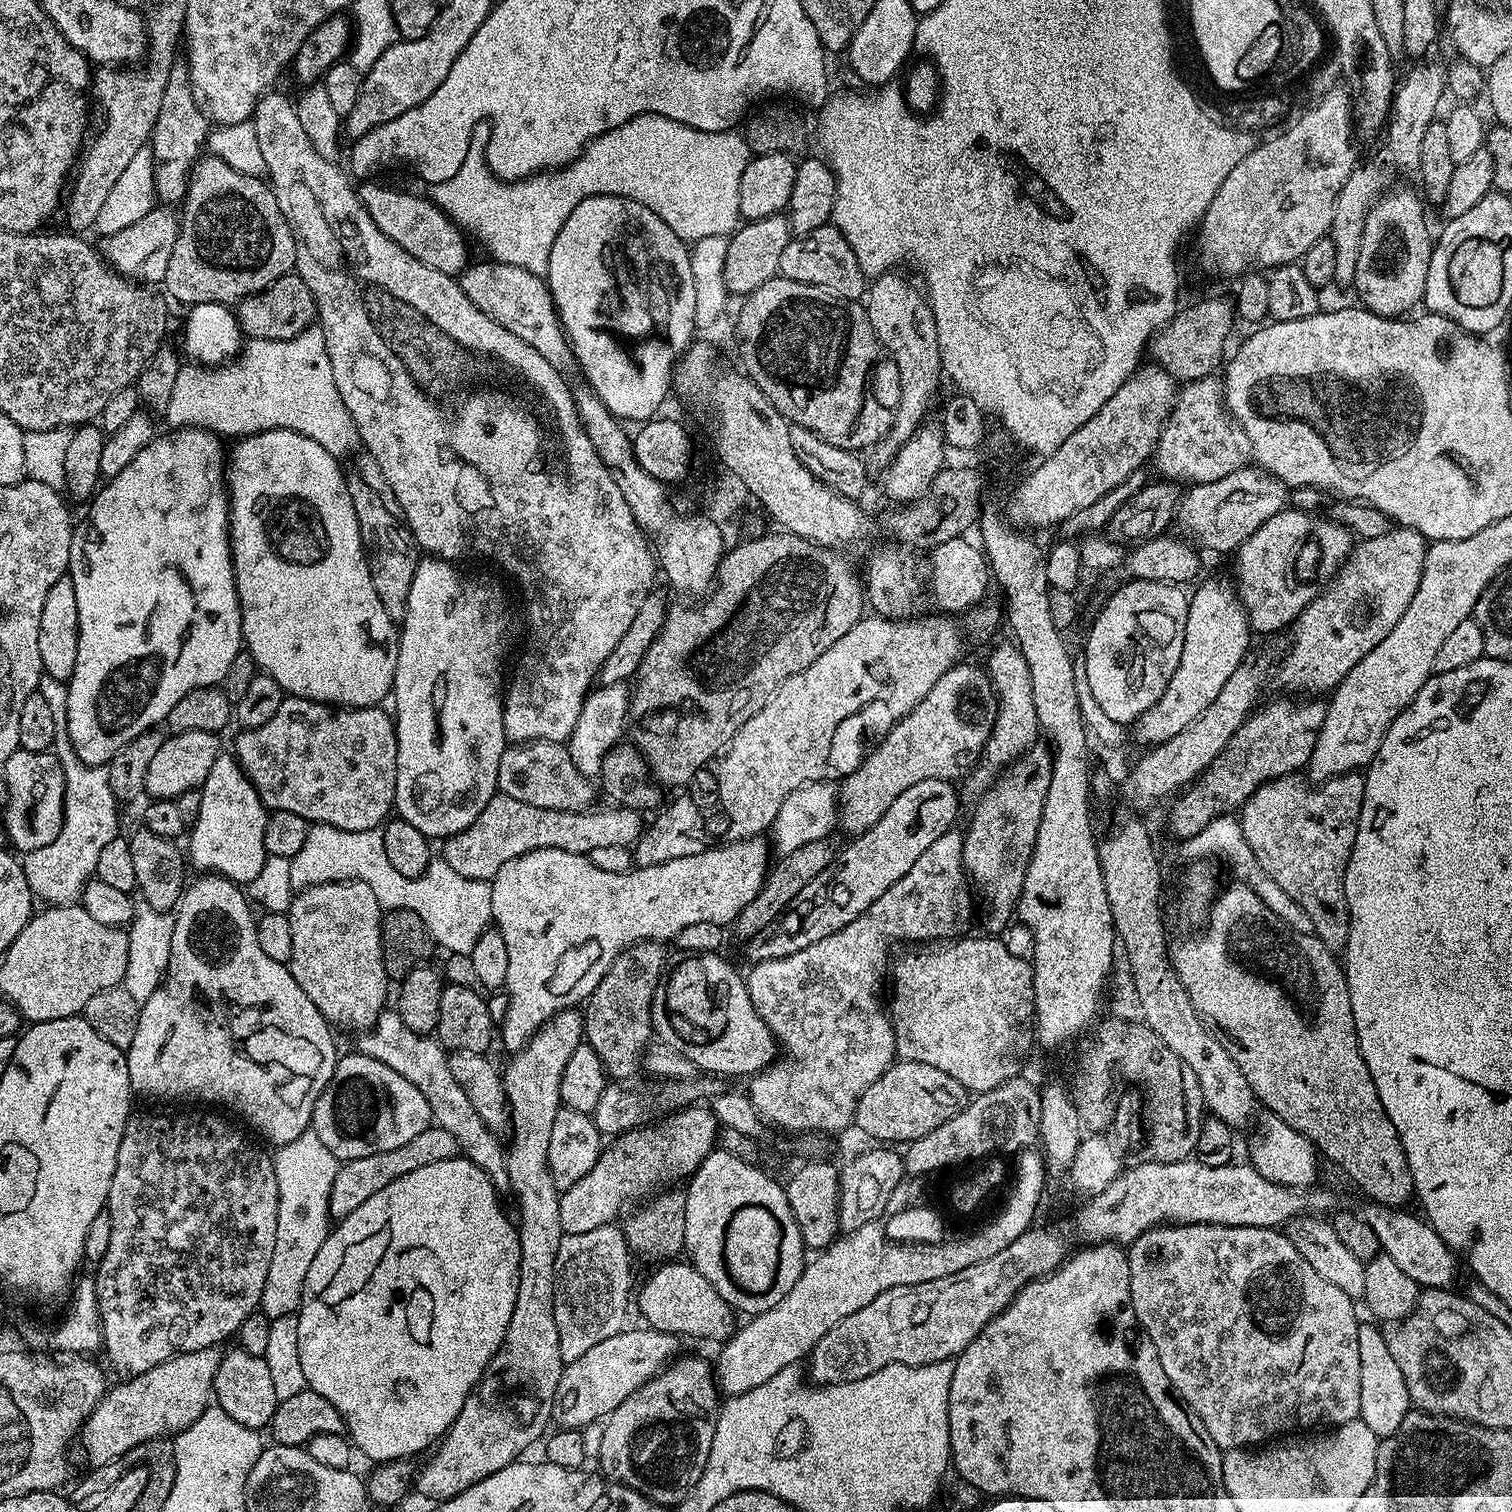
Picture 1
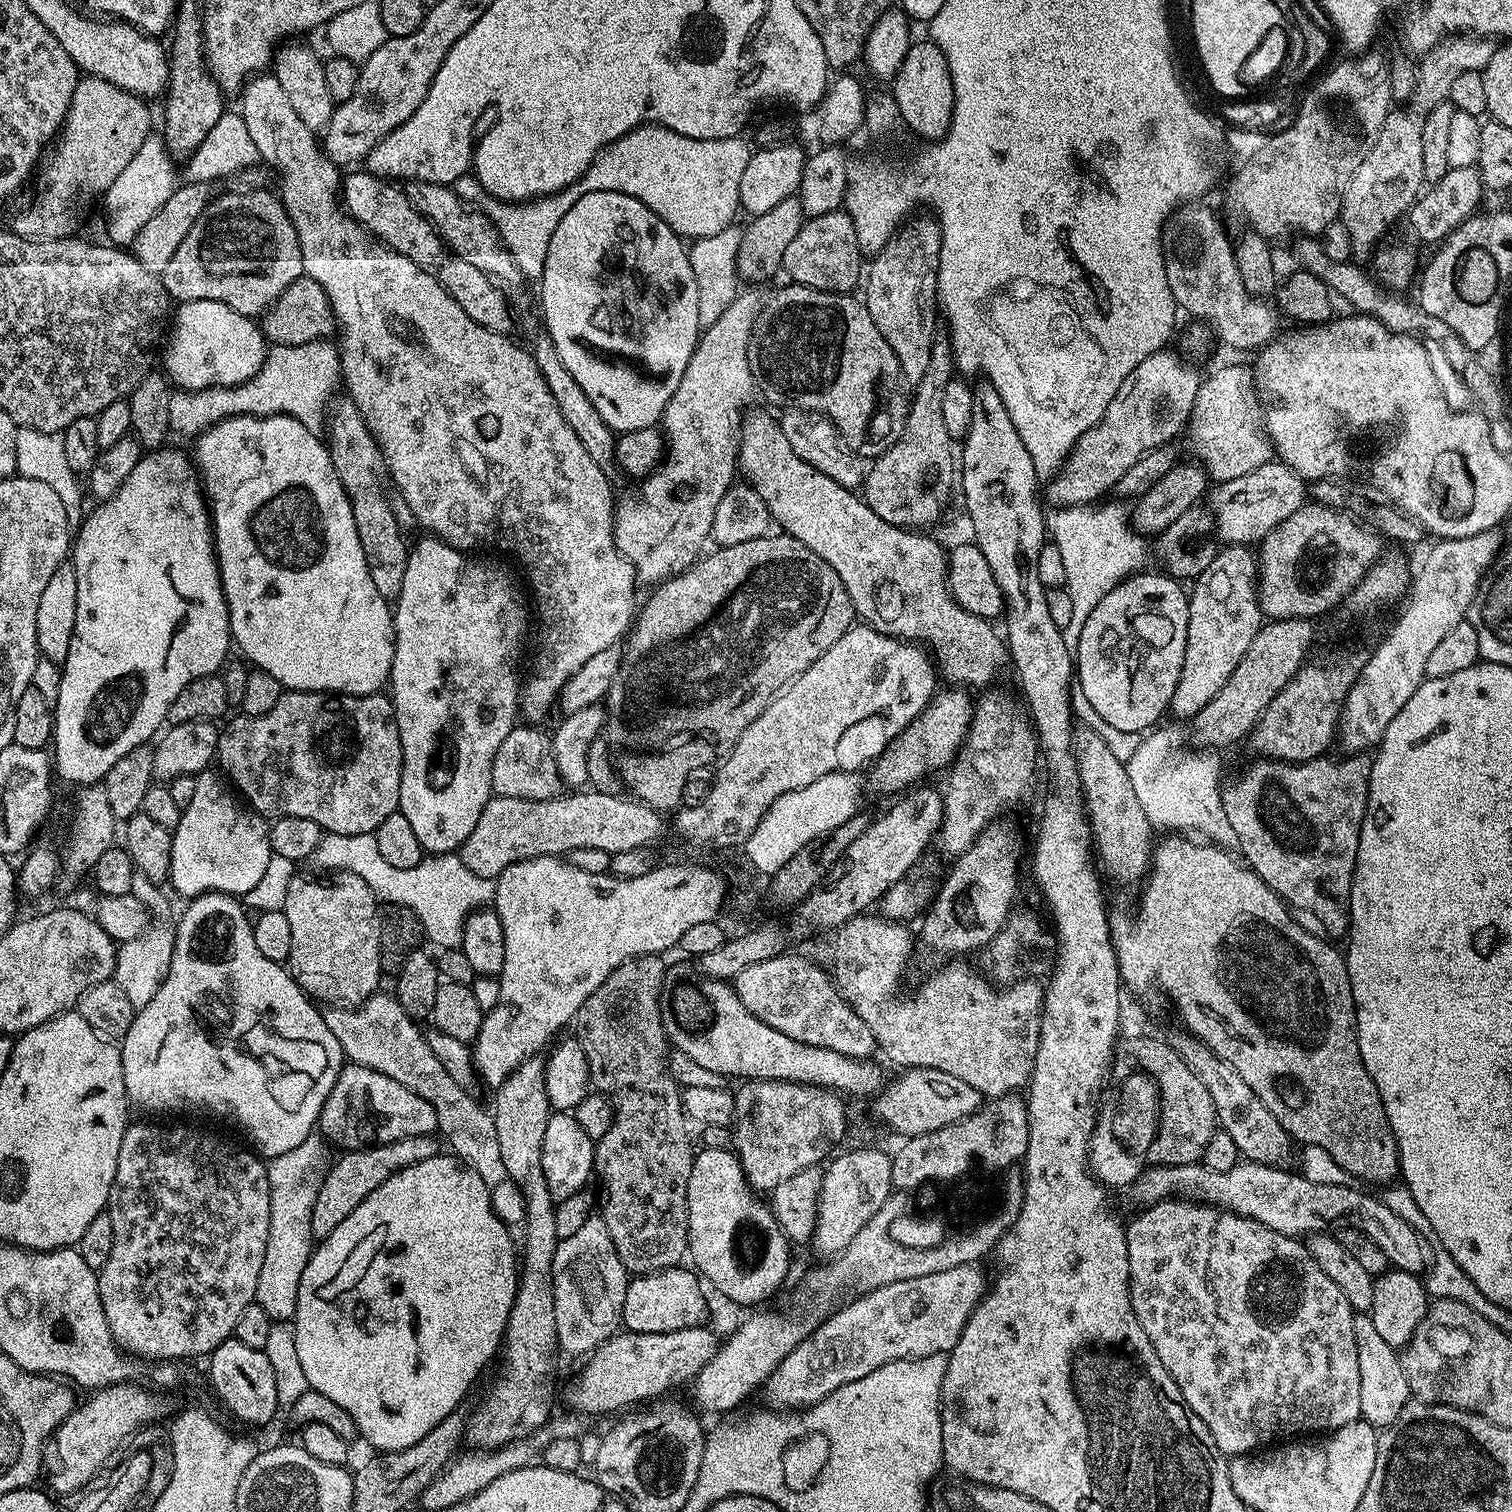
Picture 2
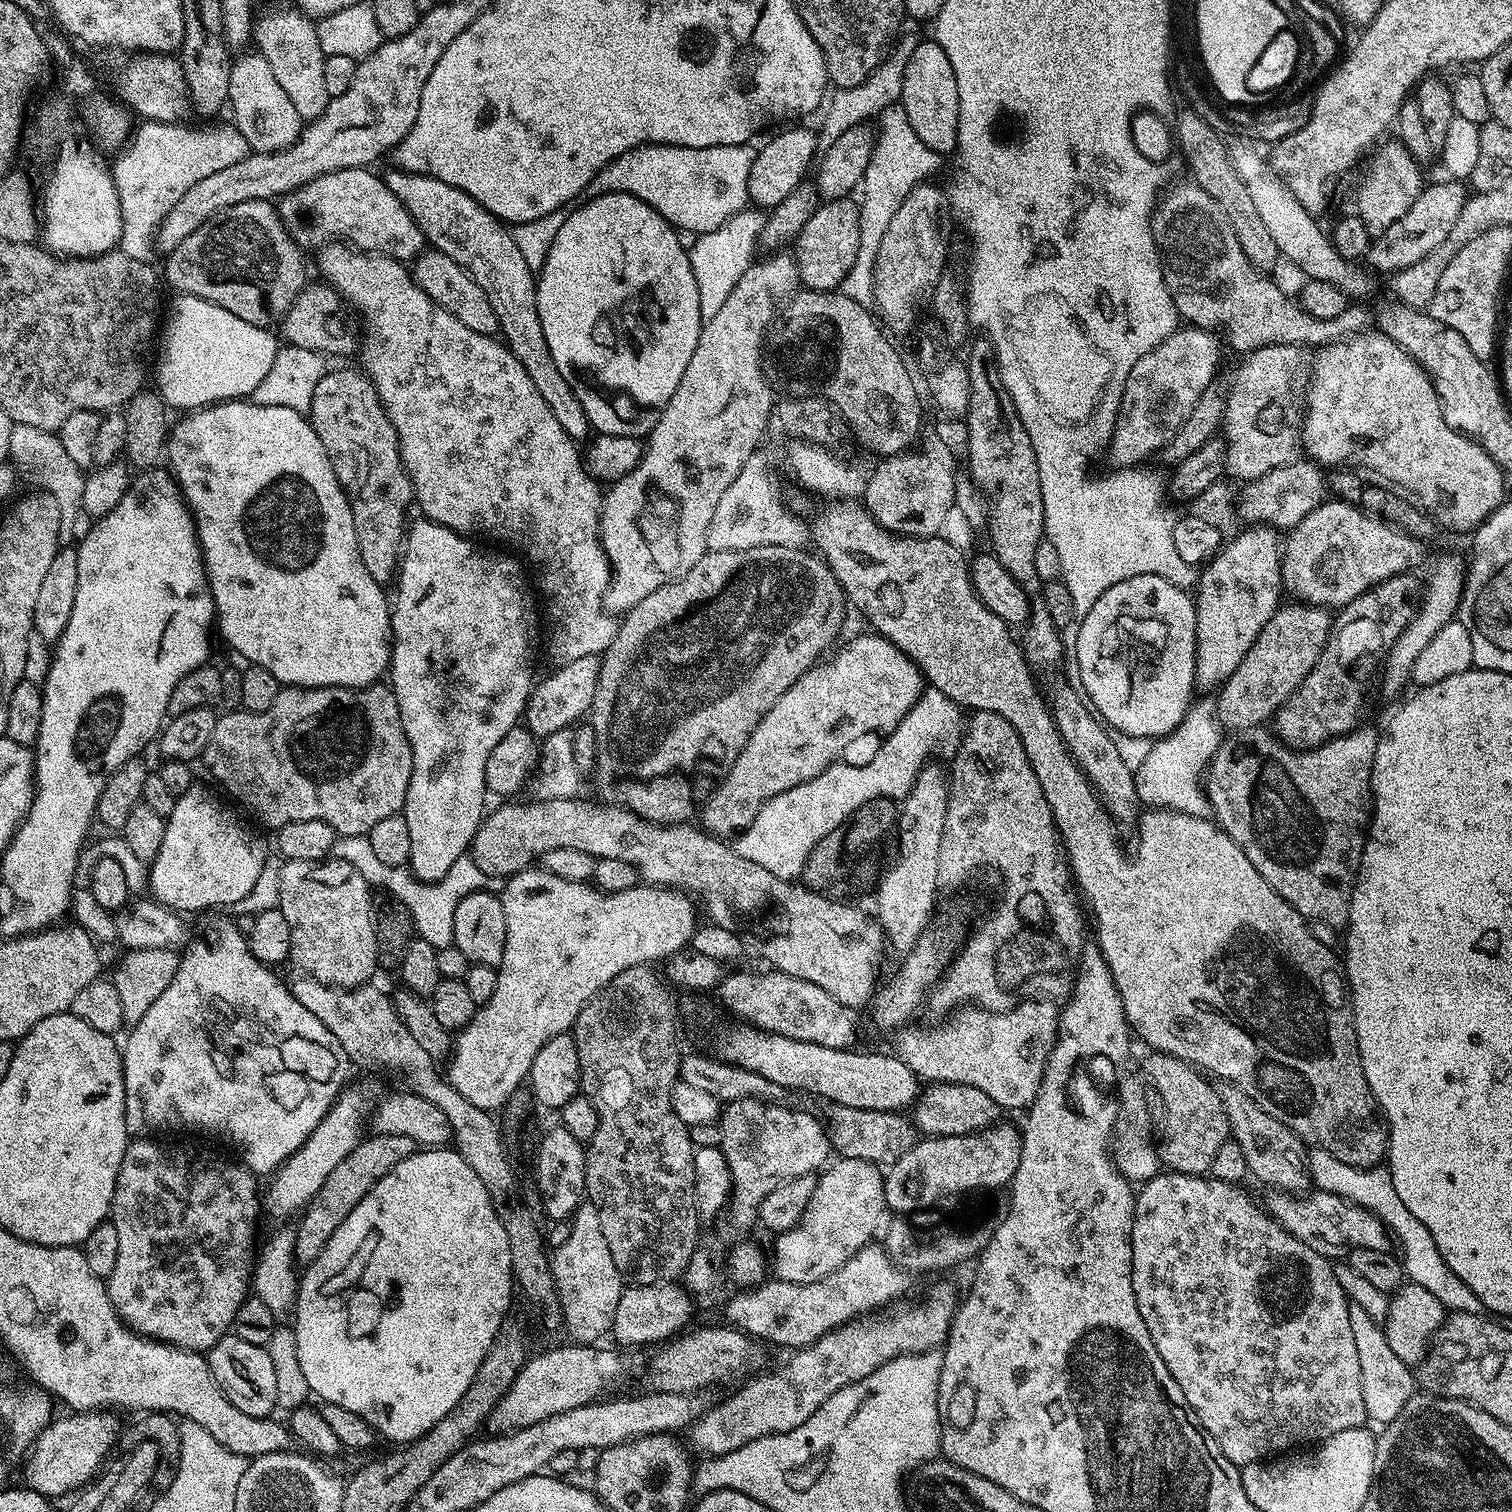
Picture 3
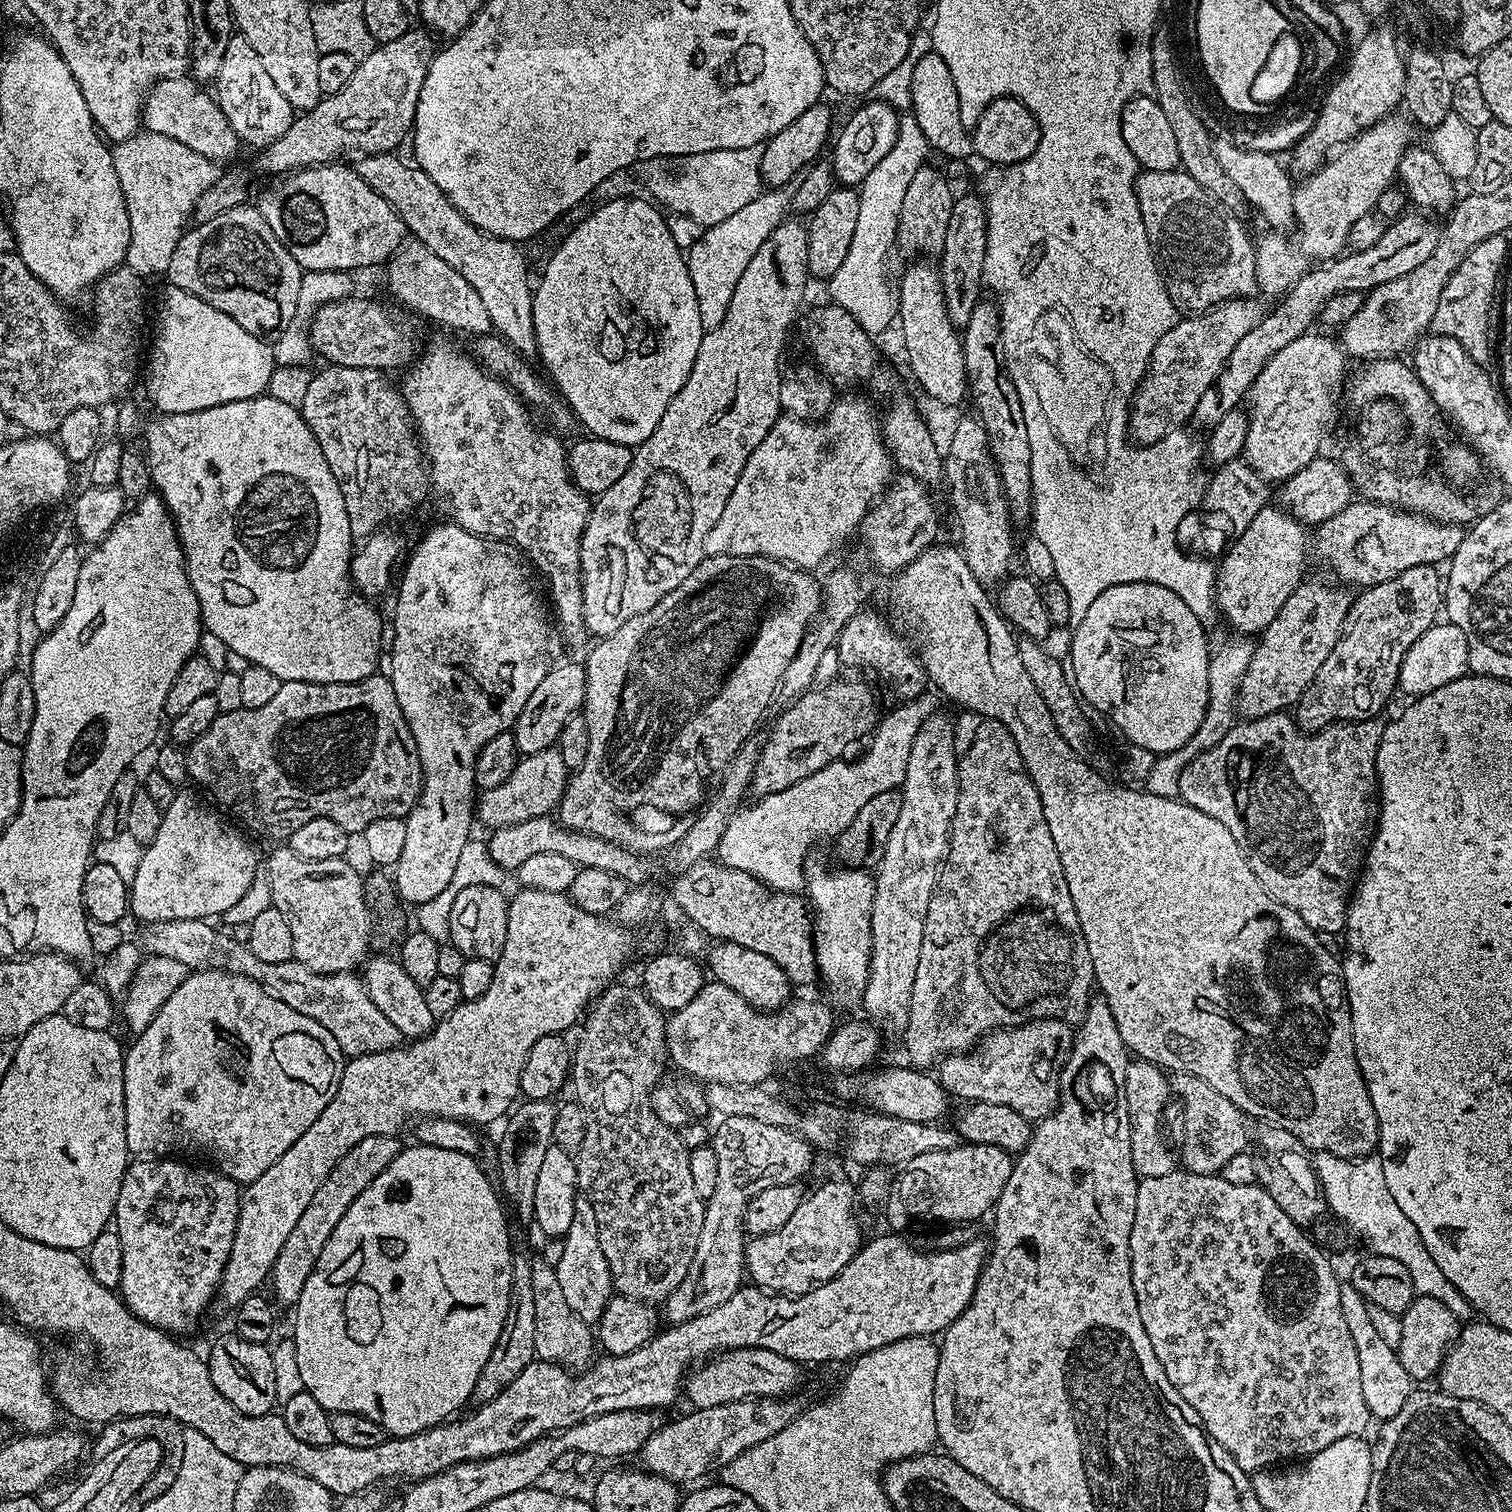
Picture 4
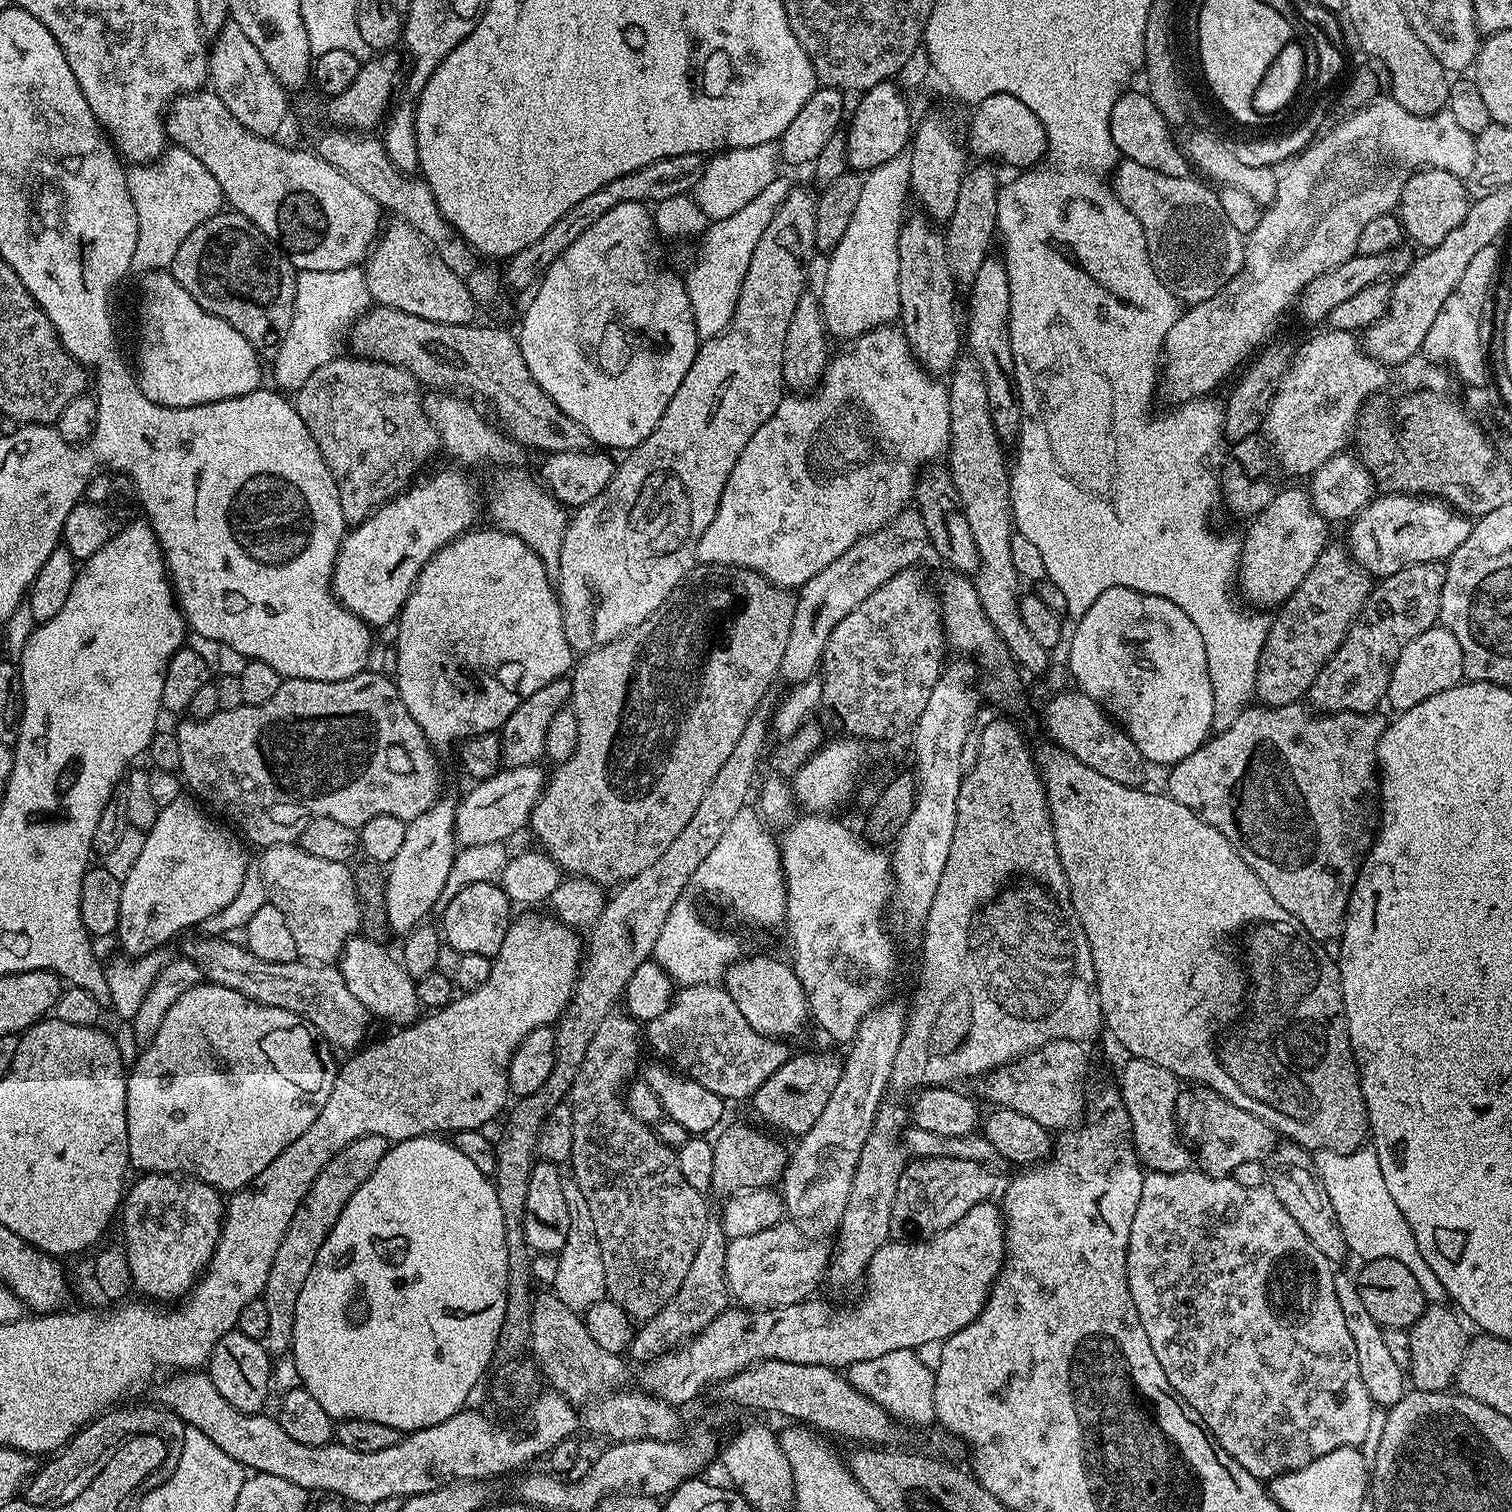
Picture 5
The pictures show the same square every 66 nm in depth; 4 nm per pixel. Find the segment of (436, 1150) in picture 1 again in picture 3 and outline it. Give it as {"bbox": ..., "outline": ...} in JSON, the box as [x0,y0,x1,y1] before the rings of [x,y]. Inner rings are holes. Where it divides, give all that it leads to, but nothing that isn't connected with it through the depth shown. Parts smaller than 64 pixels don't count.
{"bbox":[294,1132,418,1265],"outline":[[[381,1132],[361,1139],[360,1144],[354,1146],[354,1150],[350,1150],[350,1154],[346,1154],[346,1158],[342,1158],[342,1162],[334,1166],[334,1170],[330,1170],[330,1178],[322,1182],[322,1190],[318,1190],[318,1194],[314,1194],[314,1198],[308,1201],[299,1213],[300,1225],[295,1225],[294,1228],[296,1234],[294,1254],[297,1265],[312,1264],[314,1258],[318,1258],[322,1246],[326,1246],[330,1234],[334,1234],[334,1230],[338,1230],[338,1226],[346,1222],[346,1214],[350,1214],[350,1210],[354,1210],[354,1206],[362,1202],[364,1195],[383,1176],[390,1174],[394,1166],[398,1166],[398,1162],[410,1158],[417,1150],[418,1146],[414,1138],[406,1138],[406,1134]]]}

